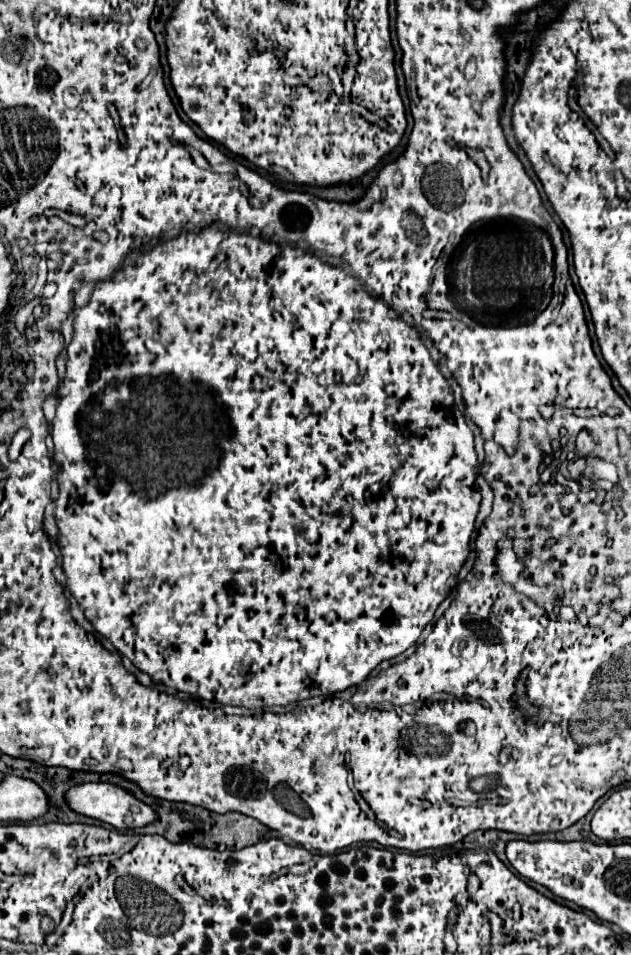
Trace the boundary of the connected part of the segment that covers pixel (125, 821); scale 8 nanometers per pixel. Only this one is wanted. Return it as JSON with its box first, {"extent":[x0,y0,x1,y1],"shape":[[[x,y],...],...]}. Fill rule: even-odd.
{"extent":[67,782,157,830],"shape":[[[89,782],[89,784],[81,784],[81,786],[75,786],[71,788],[67,794],[67,802],[69,806],[79,812],[79,814],[85,814],[89,818],[97,818],[105,824],[111,824],[119,830],[127,830],[127,828],[137,828],[137,826],[147,826],[151,824],[157,814],[155,810],[141,802],[139,798],[135,798],[129,790],[117,786],[117,784],[109,784],[109,782]]]}

